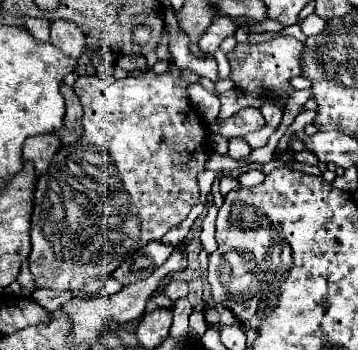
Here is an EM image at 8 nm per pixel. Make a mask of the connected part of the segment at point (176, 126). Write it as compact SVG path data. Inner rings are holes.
M171 64L171 70L167 74L155 74L149 72L137 80L115 80L115 82L107 82L95 76L83 76L75 82L75 94L81 100L83 106L83 138L73 144L73 146L65 146L61 148L53 160L49 170L39 176L37 184L35 184L35 194L33 194L33 216L31 216L31 254L29 254L29 266L31 266L31 274L35 278L35 286L37 288L53 288L53 290L79 290L77 294L95 294L103 282L115 272L115 268L129 258L135 250L143 248L143 244L147 244L149 240L161 240L173 226L177 226L179 222L183 222L187 218L187 214L191 212L191 208L199 202L199 186L197 186L197 174L205 170L205 160L207 160L207 152L209 148L209 130L207 126L201 122L199 116L195 116L193 106L189 104L189 94L185 90L187 84L197 82L199 76L189 72L189 70L179 70Z

